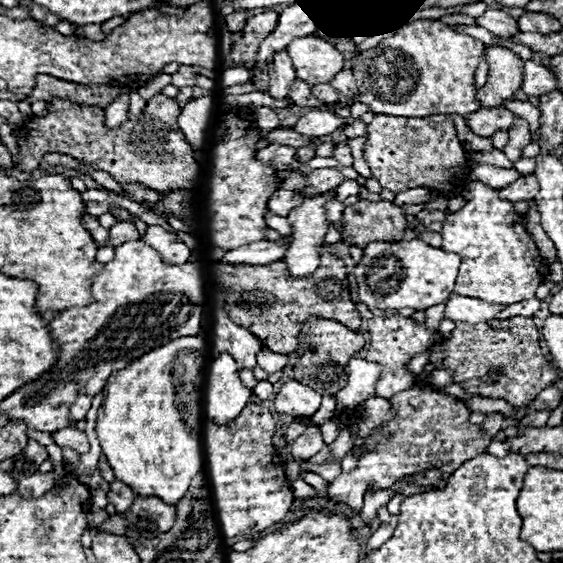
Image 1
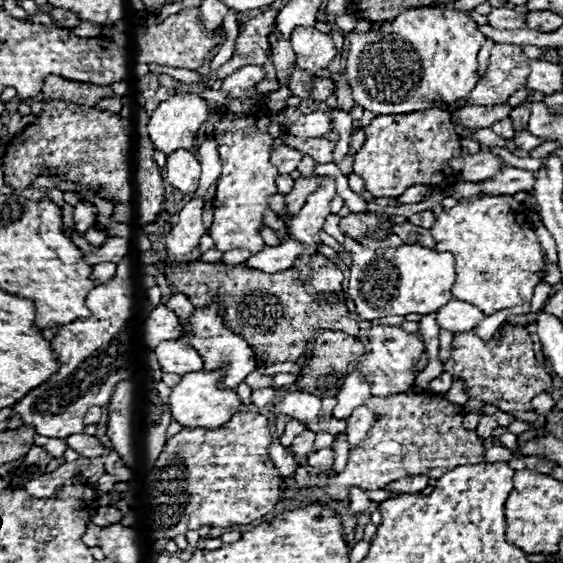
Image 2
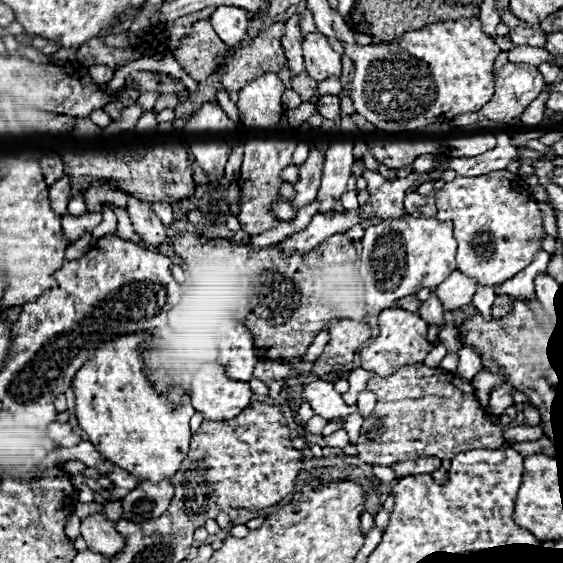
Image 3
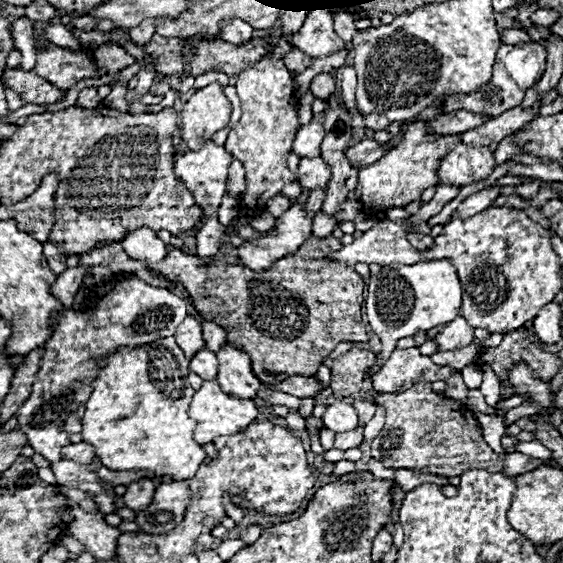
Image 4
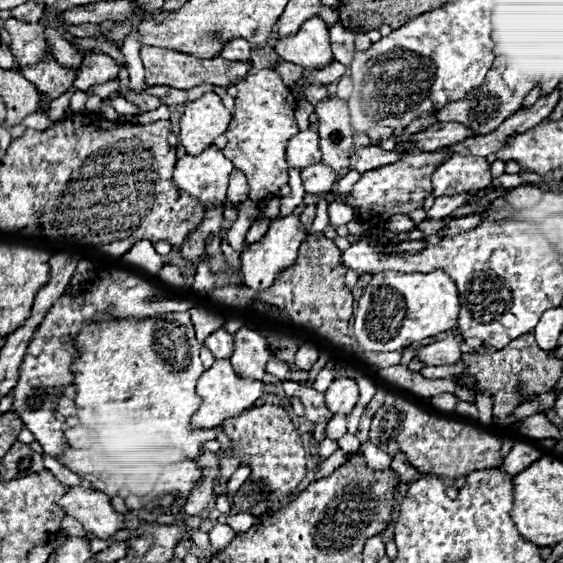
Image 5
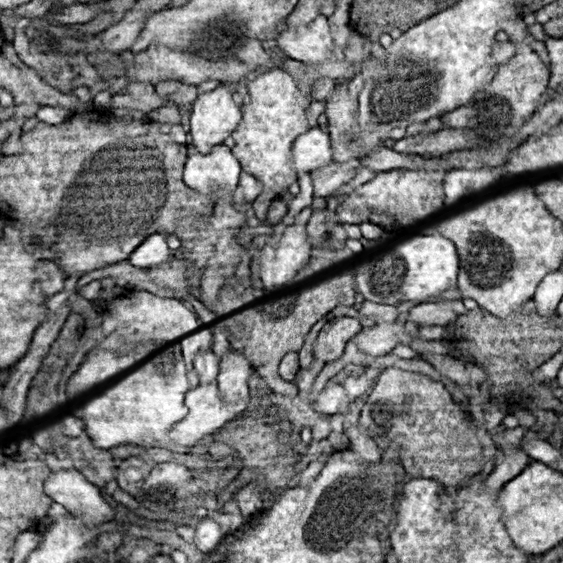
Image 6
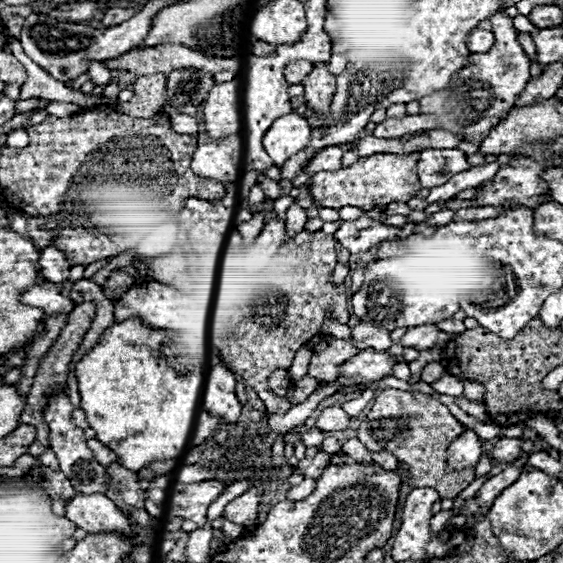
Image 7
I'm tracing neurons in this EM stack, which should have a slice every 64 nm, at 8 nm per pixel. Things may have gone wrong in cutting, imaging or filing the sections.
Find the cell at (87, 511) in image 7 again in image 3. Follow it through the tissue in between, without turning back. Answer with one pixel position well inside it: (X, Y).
(101, 535)

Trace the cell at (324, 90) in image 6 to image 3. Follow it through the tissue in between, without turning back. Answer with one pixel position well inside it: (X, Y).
(329, 108)

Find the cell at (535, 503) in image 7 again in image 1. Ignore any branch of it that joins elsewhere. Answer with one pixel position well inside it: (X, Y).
(549, 502)

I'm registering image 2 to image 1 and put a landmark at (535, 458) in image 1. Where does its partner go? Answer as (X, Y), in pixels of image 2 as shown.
(523, 461)

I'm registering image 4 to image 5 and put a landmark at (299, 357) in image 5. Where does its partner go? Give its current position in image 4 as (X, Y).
(292, 385)

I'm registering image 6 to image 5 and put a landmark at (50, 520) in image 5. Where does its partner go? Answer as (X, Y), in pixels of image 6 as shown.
(38, 506)

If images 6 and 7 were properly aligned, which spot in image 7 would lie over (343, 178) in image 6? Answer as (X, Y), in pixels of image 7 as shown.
(324, 165)

